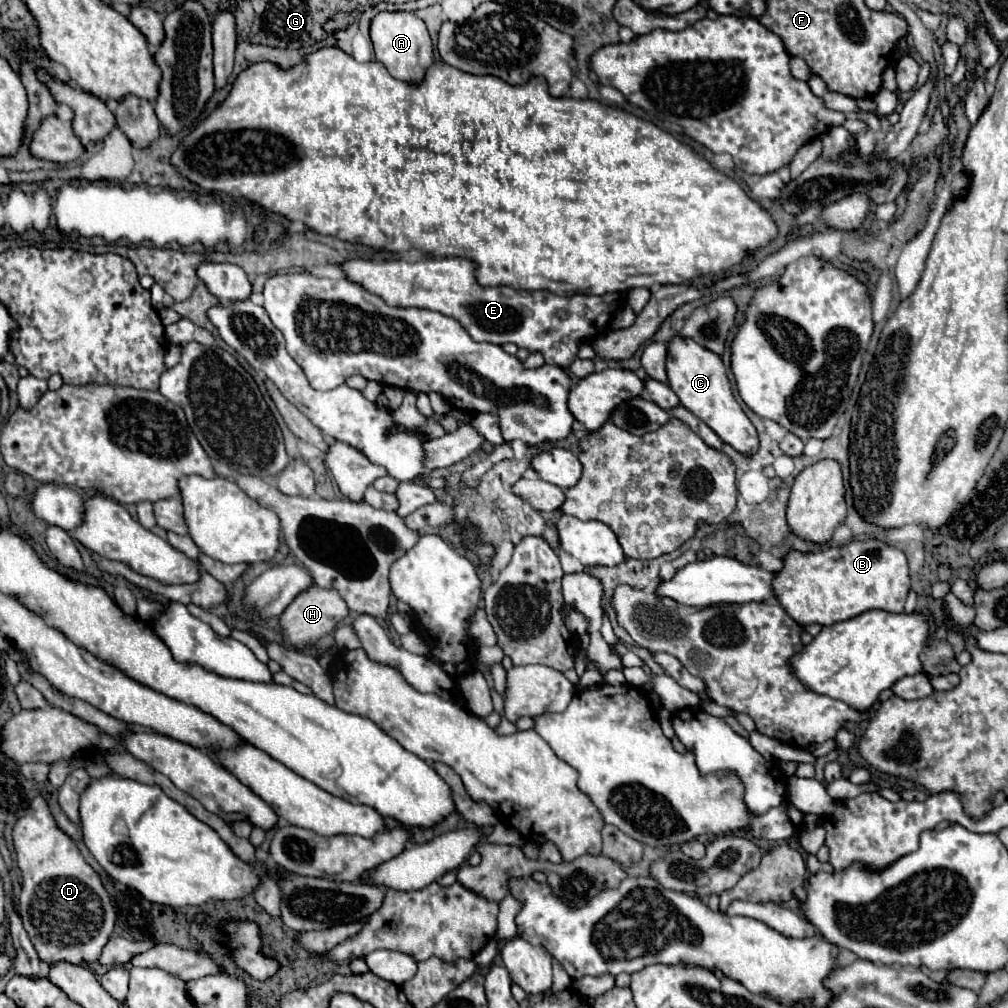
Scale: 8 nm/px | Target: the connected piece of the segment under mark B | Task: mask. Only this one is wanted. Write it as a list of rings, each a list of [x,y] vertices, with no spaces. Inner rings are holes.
[[[865,539],[847,545],[831,545],[821,551],[789,551],[783,567],[773,575],[773,591],[781,607],[799,625],[833,625],[857,617],[869,609],[901,613],[911,589],[907,555],[881,541]]]

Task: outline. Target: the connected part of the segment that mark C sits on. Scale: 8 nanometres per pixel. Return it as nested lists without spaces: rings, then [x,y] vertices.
[[[679,335],[671,337],[667,347],[669,347],[669,359],[667,359],[669,387],[679,397],[681,405],[687,407],[703,423],[707,423],[721,437],[721,441],[731,445],[735,451],[739,453],[757,451],[759,445],[757,431],[731,393],[731,385],[721,357],[713,355],[713,351],[701,347],[699,343],[693,343],[693,339],[685,339]]]

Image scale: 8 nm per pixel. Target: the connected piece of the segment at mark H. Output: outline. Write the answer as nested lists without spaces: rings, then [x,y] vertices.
[[[313,583],[313,587],[309,587],[309,591],[303,591],[301,595],[297,595],[297,599],[293,599],[293,603],[283,611],[281,631],[283,631],[283,637],[291,645],[311,647],[313,643],[317,643],[317,639],[321,639],[323,635],[333,631],[337,627],[337,623],[341,623],[347,615],[349,615],[349,607],[345,607],[345,599],[341,599],[341,595],[337,595],[337,591],[323,589]]]

